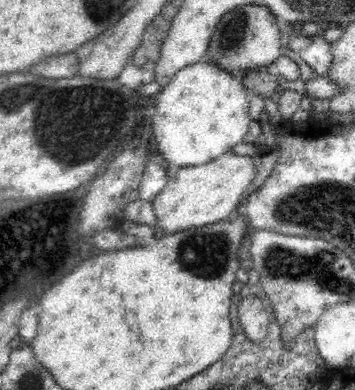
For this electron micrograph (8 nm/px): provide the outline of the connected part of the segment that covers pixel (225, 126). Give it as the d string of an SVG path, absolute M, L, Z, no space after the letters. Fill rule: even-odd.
M200 60L176 72L170 84L164 86L154 98L154 115L152 120L153 144L167 164L178 168L208 164L210 160L218 158L234 148L236 144L244 142L242 138L248 130L251 116L248 112L249 100L241 78L232 72L226 72L221 66L207 60Z

